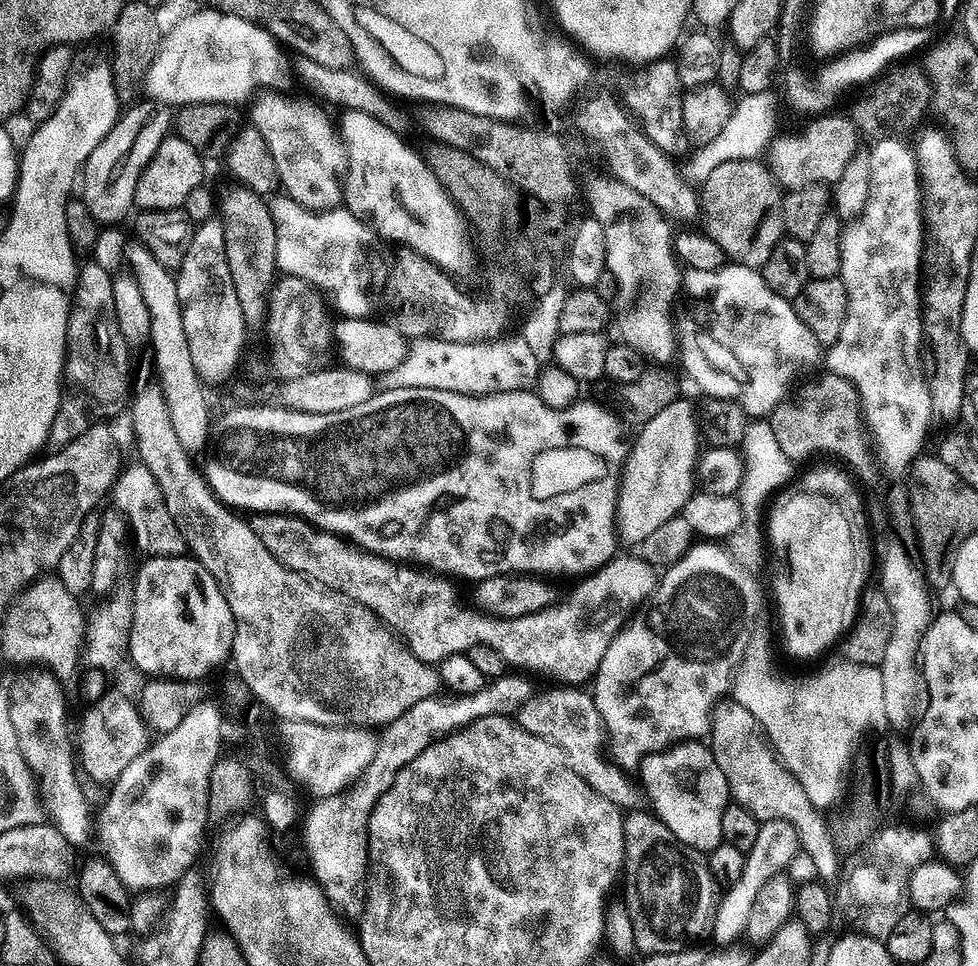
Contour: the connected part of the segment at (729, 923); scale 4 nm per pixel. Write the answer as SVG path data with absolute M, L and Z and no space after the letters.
M766 820L761 823L758 830L758 838L754 840L754 846L750 848L744 857L744 869L742 878L732 884L728 892L719 897L716 905L716 917L712 923L711 939L717 940L717 945L732 946L737 943L738 936L744 936L750 922L750 910L754 906L754 898L758 898L758 890L762 890L765 882L778 872L787 869L790 858L801 851L799 834L796 827L788 820Z

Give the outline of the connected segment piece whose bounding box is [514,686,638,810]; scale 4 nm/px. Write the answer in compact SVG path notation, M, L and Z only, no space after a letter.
M580 686L548 687L552 688L545 692L537 691L517 708L514 713L516 723L522 725L530 734L562 749L568 756L568 764L574 774L578 774L578 778L586 781L595 792L602 794L602 798L606 798L621 810L635 809L637 787L634 784L632 786L624 777L627 775L606 759L606 733L596 701Z

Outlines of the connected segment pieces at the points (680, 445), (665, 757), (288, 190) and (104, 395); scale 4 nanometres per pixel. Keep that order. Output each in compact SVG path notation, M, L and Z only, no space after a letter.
M678 398L666 406L659 414L654 414L650 422L646 422L637 432L636 441L631 441L628 456L620 473L620 493L616 499L616 530L621 541L638 546L642 538L647 538L662 522L670 522L670 518L681 515L692 496L694 473L698 453L702 448L702 440L698 435L698 412L688 400Z
M685 742L665 748L663 752L651 752L642 761L638 769L640 775L639 787L648 795L651 811L666 825L686 846L705 854L711 854L720 844L725 843L722 830L722 816L730 803L730 793L726 774L718 770L718 762L714 758L711 747L704 742Z
M264 90L251 101L251 127L262 134L266 146L274 154L283 195L311 209L312 212L337 207L342 200L342 181L348 159L344 141L315 99L283 96L276 90Z
M102 266L96 268L81 267L76 273L76 291L72 301L72 309L68 315L68 348L64 351L64 378L63 383L66 387L60 394L60 405L57 408L57 413L54 414L54 420L48 430L48 441L53 449L64 448L70 442L74 442L74 438L78 438L92 424L98 424L107 421L107 416L112 416L124 404L124 399L128 396L128 352L130 346L124 341L122 330L118 326L118 318L114 310L114 290L112 289L113 277Z

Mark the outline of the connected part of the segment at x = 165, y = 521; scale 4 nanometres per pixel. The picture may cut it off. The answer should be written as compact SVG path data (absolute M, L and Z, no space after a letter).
M139 462L128 465L117 475L110 498L113 507L123 513L129 523L133 541L145 555L158 557L183 556L187 553L187 544L183 529L175 516L170 515L164 495L157 480L147 467Z

